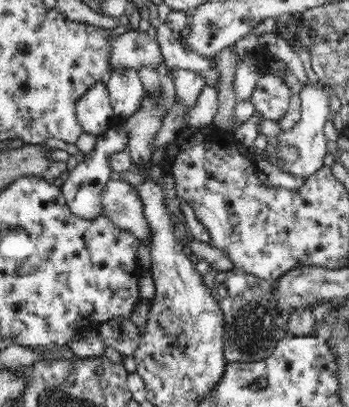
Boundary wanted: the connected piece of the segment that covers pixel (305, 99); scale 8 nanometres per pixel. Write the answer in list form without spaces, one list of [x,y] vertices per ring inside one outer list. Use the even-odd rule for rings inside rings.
[[[321,83],[303,85],[300,91],[301,118],[291,130],[281,130],[277,140],[279,145],[276,150],[279,167],[285,173],[291,173],[306,180],[311,173],[318,171],[324,164],[323,158],[327,154],[327,139],[323,133],[323,126],[329,119],[329,96],[333,92],[331,86]]]

